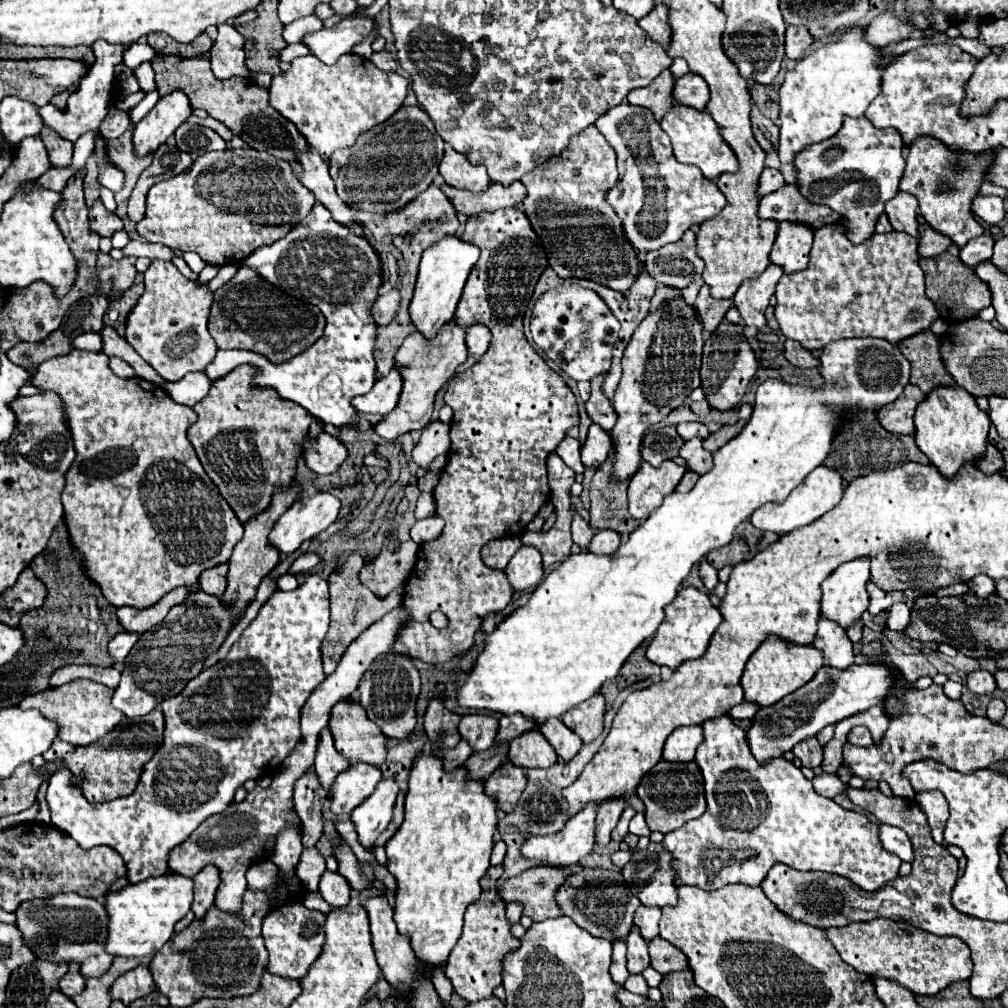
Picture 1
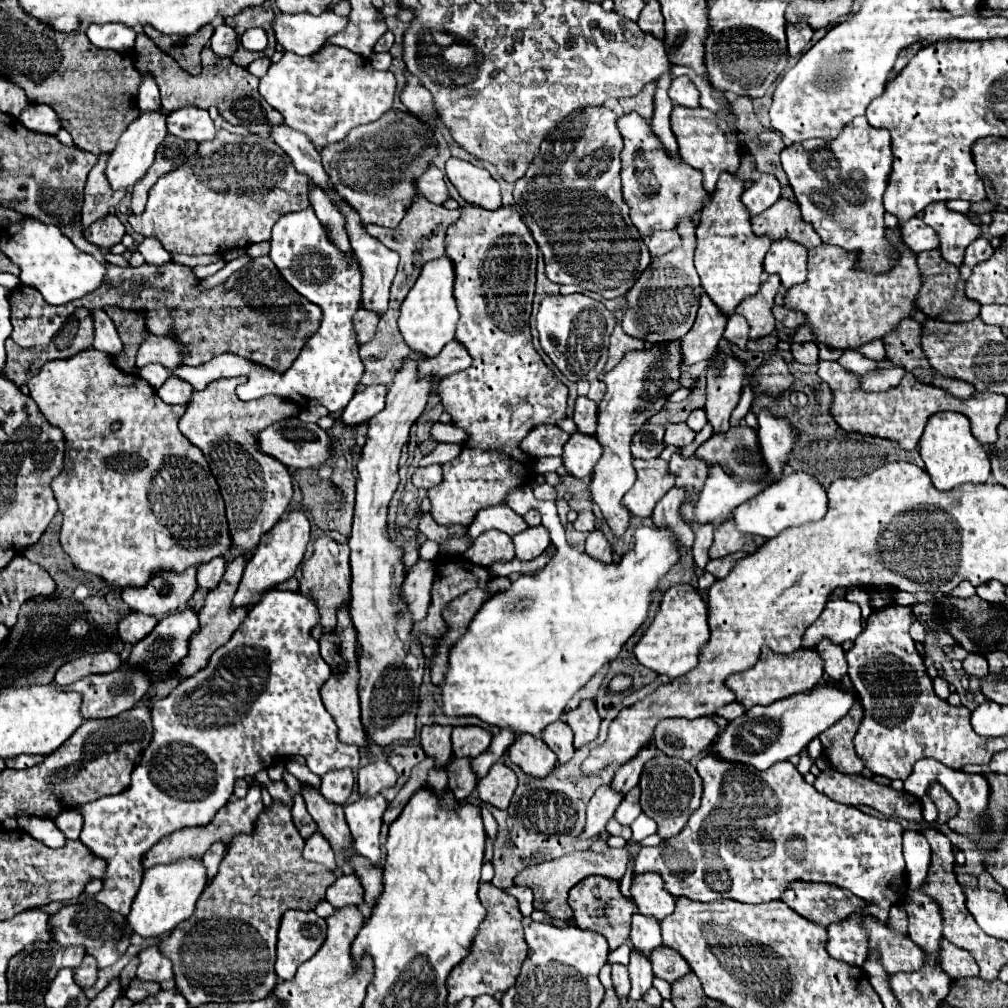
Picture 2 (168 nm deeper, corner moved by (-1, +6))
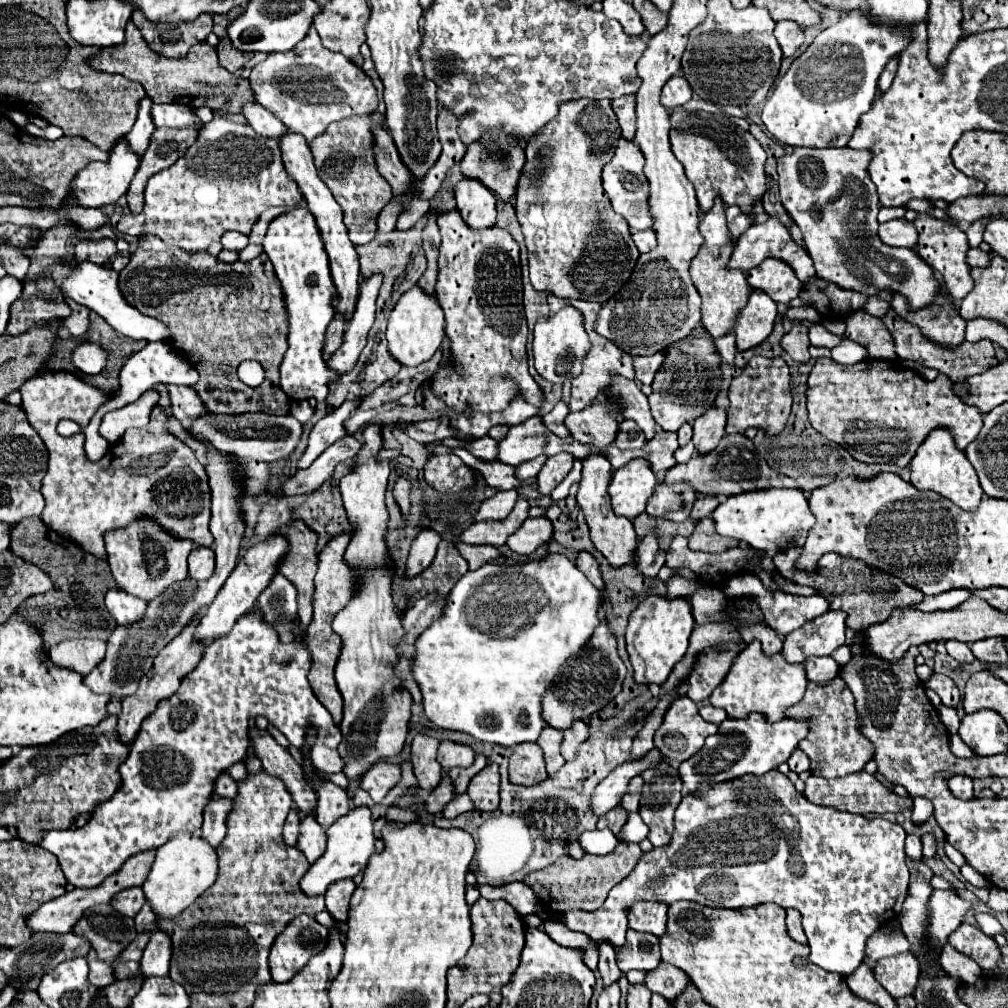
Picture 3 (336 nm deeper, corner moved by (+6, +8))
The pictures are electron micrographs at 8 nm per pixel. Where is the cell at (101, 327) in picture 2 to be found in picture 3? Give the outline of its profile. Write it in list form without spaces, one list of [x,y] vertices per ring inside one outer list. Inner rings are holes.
[[[65,296],[65,302],[71,306],[71,316],[63,320],[63,326],[71,332],[71,336],[83,336],[89,328],[89,308],[69,300],[69,296]]]

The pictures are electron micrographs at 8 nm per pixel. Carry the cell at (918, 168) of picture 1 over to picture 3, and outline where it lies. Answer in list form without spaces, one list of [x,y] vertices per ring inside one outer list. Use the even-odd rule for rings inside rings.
[[[919,214],[917,220],[913,222],[917,226],[917,234],[919,234],[919,240],[917,240],[917,254],[941,276],[941,282],[943,282],[943,288],[945,292],[953,298],[953,302],[961,302],[969,288],[973,288],[973,278],[971,278],[971,268],[967,264],[967,236],[963,230],[959,230],[957,226],[953,226],[951,222],[945,222],[945,220],[937,220],[933,216],[927,216],[927,214]]]

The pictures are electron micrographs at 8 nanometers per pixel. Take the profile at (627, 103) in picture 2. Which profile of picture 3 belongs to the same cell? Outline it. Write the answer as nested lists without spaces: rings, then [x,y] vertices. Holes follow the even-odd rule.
[[[629,94],[613,100],[613,110],[617,114],[623,138],[633,140],[635,138],[635,96]]]

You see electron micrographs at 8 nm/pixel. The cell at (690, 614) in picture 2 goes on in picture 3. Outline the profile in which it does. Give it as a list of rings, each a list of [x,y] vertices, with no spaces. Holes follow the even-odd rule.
[[[659,596],[645,598],[629,616],[625,640],[627,652],[633,664],[633,678],[637,684],[663,684],[673,670],[673,666],[685,656],[689,646],[689,636],[693,632],[695,620],[691,616],[691,606],[687,600],[665,600]]]

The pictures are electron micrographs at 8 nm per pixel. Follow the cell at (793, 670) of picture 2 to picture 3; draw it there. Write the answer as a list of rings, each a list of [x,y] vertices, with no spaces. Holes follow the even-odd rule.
[[[751,642],[733,662],[727,678],[709,696],[711,706],[723,708],[729,718],[745,718],[753,712],[763,714],[771,722],[783,720],[785,710],[797,704],[805,694],[807,678],[803,664],[787,664],[781,654],[765,656],[759,642]]]

